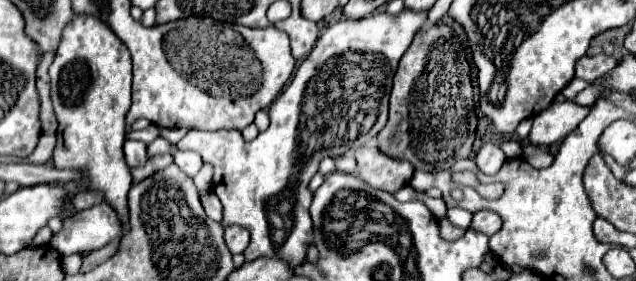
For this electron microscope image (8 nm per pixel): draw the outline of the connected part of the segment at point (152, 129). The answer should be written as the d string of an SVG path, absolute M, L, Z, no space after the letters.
M150 124L148 128L144 128L144 130L140 130L140 132L130 132L130 134L128 134L128 138L142 140L144 144L148 144L148 142L152 142L158 134L160 134L160 128L158 128L158 126L154 126L154 124Z

